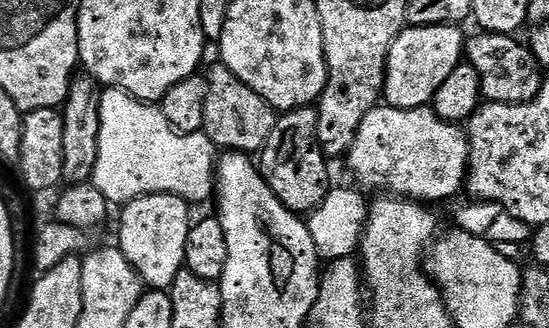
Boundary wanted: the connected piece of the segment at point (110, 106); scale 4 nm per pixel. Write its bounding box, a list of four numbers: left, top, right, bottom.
[90,88,216,205]

